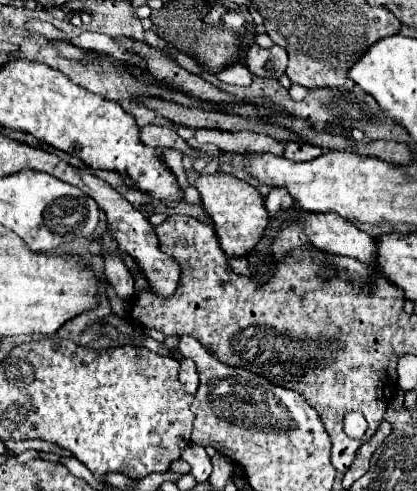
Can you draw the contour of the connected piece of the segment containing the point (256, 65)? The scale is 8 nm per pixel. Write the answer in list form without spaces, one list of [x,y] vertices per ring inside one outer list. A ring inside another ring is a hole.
[[[253,44],[247,52],[247,68],[253,76],[279,80],[287,68],[287,52],[281,46],[263,50],[257,44]]]

